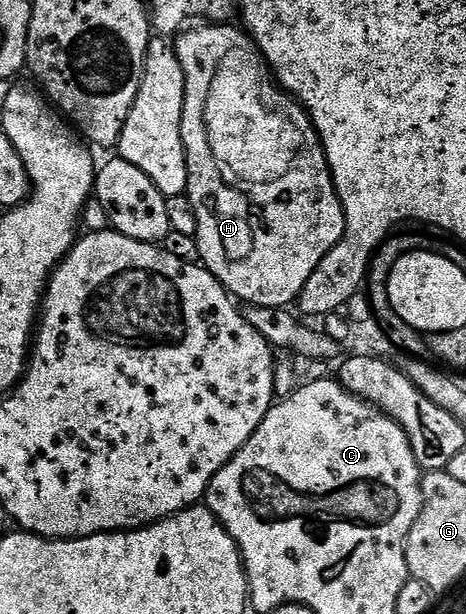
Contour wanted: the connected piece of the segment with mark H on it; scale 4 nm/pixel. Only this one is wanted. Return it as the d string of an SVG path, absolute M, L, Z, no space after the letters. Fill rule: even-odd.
M199 24L194 28L184 29L174 39L175 51L181 60L181 68L185 72L185 104L181 116L181 140L187 153L186 196L192 204L198 222L194 235L199 242L199 257L202 265L206 266L228 294L234 296L240 303L252 306L290 307L305 288L309 276L313 276L317 264L321 264L321 260L325 260L327 253L339 243L341 237L339 193L335 190L335 181L331 179L331 163L327 160L327 153L323 151L323 141L311 123L311 117L294 97L279 85L275 75L271 73L270 66L267 65L267 59L264 58L250 33L238 25L237 27L231 25Z

